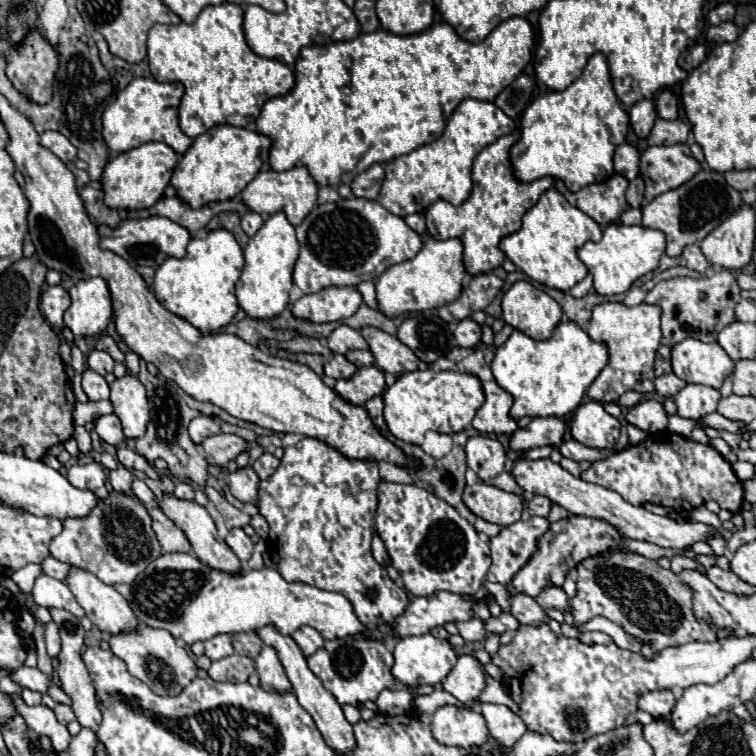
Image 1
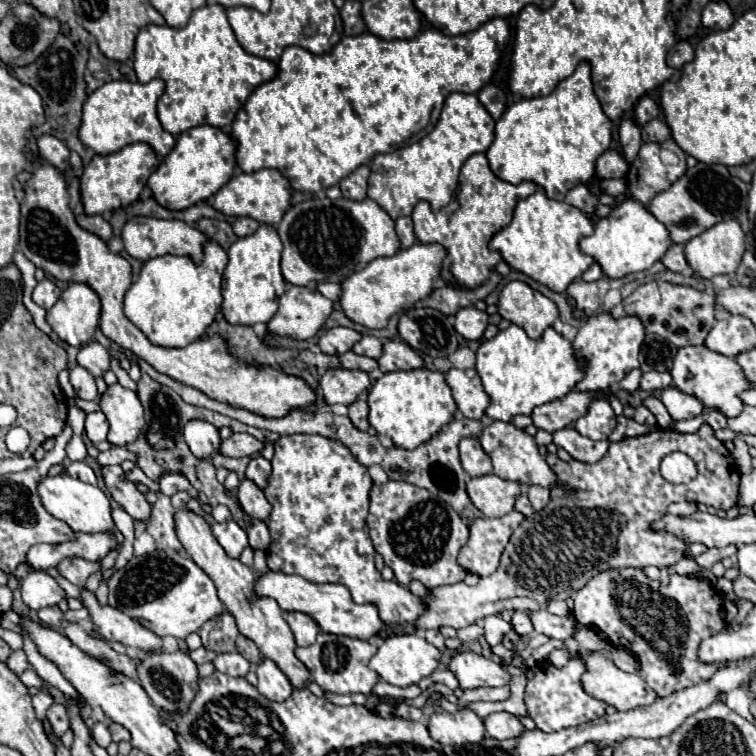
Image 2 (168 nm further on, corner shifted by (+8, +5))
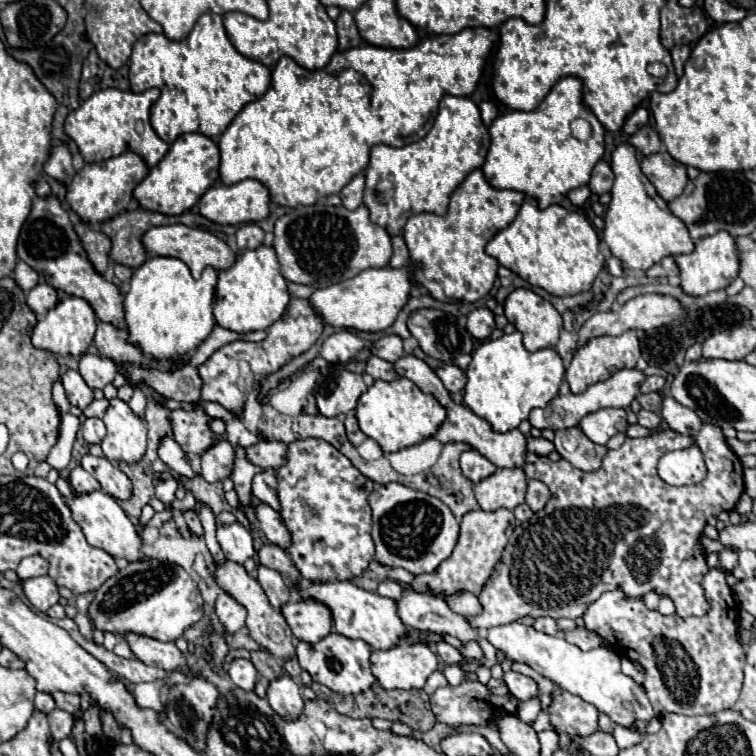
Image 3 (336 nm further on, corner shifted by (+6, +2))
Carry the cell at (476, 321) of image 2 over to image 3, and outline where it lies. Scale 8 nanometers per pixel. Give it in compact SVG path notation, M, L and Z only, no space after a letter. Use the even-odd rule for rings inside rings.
M480 307L480 309L474 309L470 315L468 315L468 323L466 323L466 329L472 333L472 337L476 339L488 339L492 329L496 327L494 323L494 313L486 307Z

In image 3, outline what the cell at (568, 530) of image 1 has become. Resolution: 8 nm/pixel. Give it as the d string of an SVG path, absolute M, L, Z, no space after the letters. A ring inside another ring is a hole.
M704 423L702 429L698 431L696 435L696 443L700 445L702 453L704 453L704 459L706 459L706 467L708 467L708 473L704 477L704 481L696 483L696 485L690 485L690 487L672 487L668 483L664 483L660 477L658 477L658 471L656 471L656 465L658 465L658 459L664 455L664 451L672 451L672 449L682 449L682 447L688 447L694 439L692 437L686 437L686 435L680 435L680 433L674 433L670 429L666 431L654 431L650 433L648 437L642 437L642 439L626 439L622 447L618 449L610 449L602 461L602 467L598 471L592 471L592 473L584 473L576 467L572 467L566 459L560 459L556 463L552 463L548 457L538 457L536 463L526 463L524 467L524 473L526 477L534 477L542 483L546 483L546 487L550 489L552 497L550 501L546 503L546 507L538 513L534 513L526 523L520 523L514 527L514 533L502 553L502 561L496 565L494 573L490 575L488 583L484 585L482 593L480 593L480 603L482 603L482 613L468 619L472 627L476 629L488 629L488 627L494 627L494 625L506 625L506 623L512 623L512 621L518 621L522 617L554 617L554 619L562 619L562 617L568 617L568 619L578 619L586 613L588 605L594 603L602 593L606 591L614 591L614 589L624 589L626 597L644 597L646 593L650 591L656 591L658 595L664 595L664 597L670 597L676 605L676 615L680 617L702 617L708 613L710 609L710 601L706 599L706 593L702 589L702 577L710 571L710 567L706 565L706 553L702 551L698 539L700 535L704 533L704 527L706 527L706 521L714 515L718 515L720 511L732 511L736 501L740 499L740 495L744 493L744 477L742 477L742 463L738 459L738 455L728 447L726 443L726 437L722 433L722 429L718 425L710 425L710 423Z

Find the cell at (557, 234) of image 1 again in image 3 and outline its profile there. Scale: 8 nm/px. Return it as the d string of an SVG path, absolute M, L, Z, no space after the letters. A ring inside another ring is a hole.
M526 197L516 219L490 239L486 253L530 285L542 287L556 297L578 295L590 289L604 267L598 235L582 213L568 211L560 205L538 209L536 199L532 197Z

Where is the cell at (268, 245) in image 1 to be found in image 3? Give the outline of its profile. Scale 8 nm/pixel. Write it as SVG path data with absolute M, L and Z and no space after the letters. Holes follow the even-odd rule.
M258 247L254 251L244 251L238 255L236 263L218 273L216 285L216 303L214 303L214 319L220 327L236 331L236 333L252 333L260 329L268 329L276 323L290 301L286 279L280 273L280 265L272 247Z

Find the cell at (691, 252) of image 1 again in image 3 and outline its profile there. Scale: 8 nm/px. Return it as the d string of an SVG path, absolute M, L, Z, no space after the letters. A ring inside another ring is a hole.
M666 257L662 259L660 263L652 265L648 271L646 271L648 277L670 277L670 275L678 275L678 267L674 263L672 257Z

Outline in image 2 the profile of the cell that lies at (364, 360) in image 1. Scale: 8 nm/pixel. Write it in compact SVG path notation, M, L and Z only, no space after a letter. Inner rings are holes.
M362 336L362 340L356 342L356 346L352 348L352 352L378 360L380 354L382 354L382 342L378 338L374 338L374 336Z

